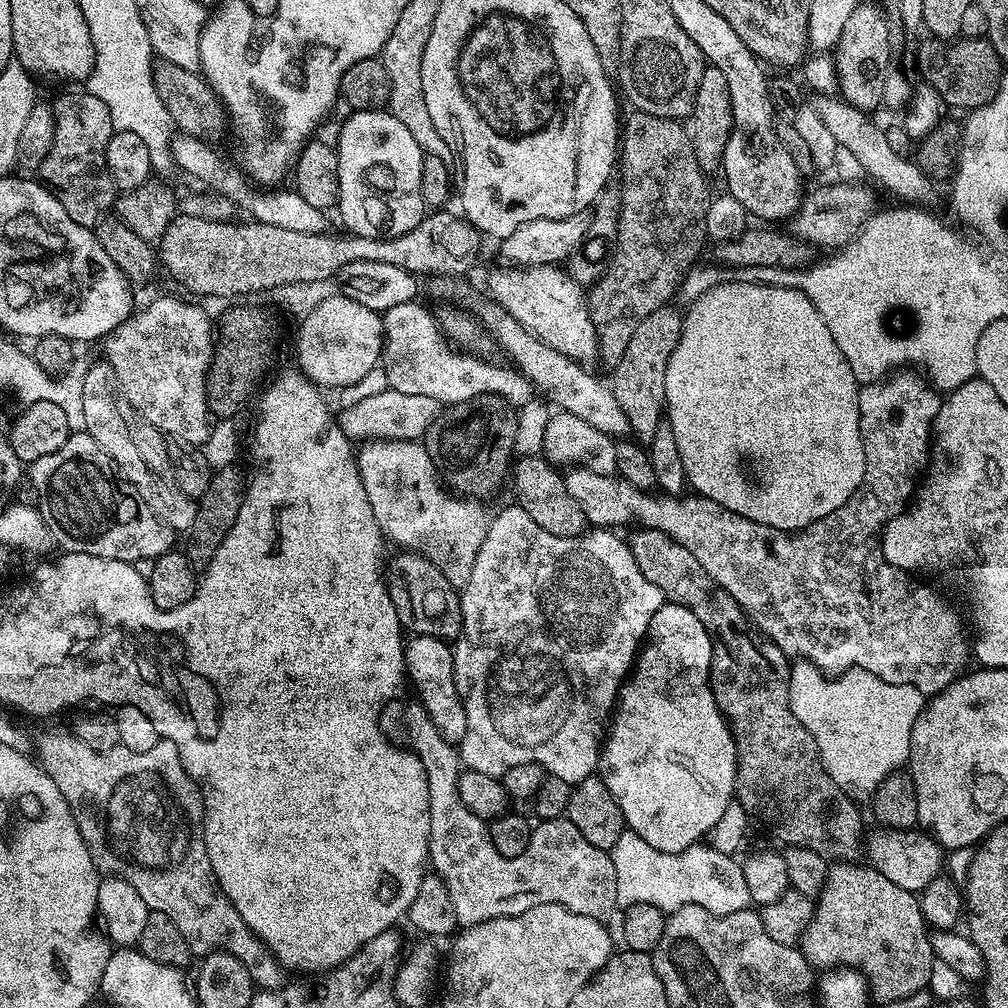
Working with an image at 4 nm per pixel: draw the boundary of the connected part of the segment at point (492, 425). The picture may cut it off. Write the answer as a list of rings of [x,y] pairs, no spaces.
[[[475,396],[473,400],[447,405],[422,437],[443,483],[457,493],[469,492],[472,496],[494,491],[514,460],[516,419],[513,405],[501,396]]]

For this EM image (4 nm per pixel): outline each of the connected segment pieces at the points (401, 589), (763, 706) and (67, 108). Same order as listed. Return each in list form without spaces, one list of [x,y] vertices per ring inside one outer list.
[[[400,550],[396,553],[398,553],[396,558],[389,561],[386,583],[401,625],[405,629],[413,628],[411,631],[421,636],[455,641],[464,625],[457,585],[448,574],[439,569],[439,566],[428,560],[423,552]]]
[[[653,528],[636,530],[630,539],[630,547],[634,554],[634,562],[638,562],[638,570],[648,581],[654,582],[658,590],[662,590],[665,601],[669,604],[686,606],[698,622],[706,630],[712,643],[712,665],[708,675],[708,684],[712,687],[714,702],[718,710],[728,721],[736,747],[736,791],[734,798],[747,810],[749,817],[760,824],[765,824],[784,846],[802,846],[806,850],[814,850],[829,862],[852,862],[862,852],[862,832],[860,836],[860,812],[851,800],[849,793],[841,785],[830,778],[830,774],[822,766],[822,758],[818,750],[818,742],[814,742],[814,734],[794,718],[794,710],[790,706],[790,658],[771,640],[765,640],[752,626],[752,621],[744,611],[712,581],[710,574],[698,566],[698,558],[690,554],[684,546],[674,542],[666,534]]]
[[[90,90],[64,92],[50,107],[54,118],[54,142],[42,162],[38,179],[62,202],[66,214],[78,226],[95,229],[113,211],[118,189],[106,166],[106,146],[114,131],[112,111]]]

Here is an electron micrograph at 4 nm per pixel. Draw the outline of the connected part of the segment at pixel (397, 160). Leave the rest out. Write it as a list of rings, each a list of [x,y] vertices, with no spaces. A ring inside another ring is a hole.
[[[377,110],[374,112],[357,112],[353,111],[340,124],[341,134],[340,141],[335,146],[338,162],[339,162],[339,178],[340,178],[340,200],[338,205],[338,213],[340,212],[340,220],[345,224],[349,233],[357,236],[365,236],[366,238],[378,238],[379,240],[393,240],[402,234],[406,234],[410,230],[414,230],[414,226],[418,226],[418,222],[423,220],[426,215],[426,205],[422,198],[422,158],[426,154],[424,149],[418,146],[418,142],[414,142],[414,134],[410,134],[410,130],[406,126],[402,126],[402,122],[398,122],[398,118],[394,118],[392,113],[387,110]]]

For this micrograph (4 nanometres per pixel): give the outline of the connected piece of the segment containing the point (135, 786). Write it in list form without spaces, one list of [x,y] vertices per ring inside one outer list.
[[[44,732],[40,737],[35,737],[34,756],[50,782],[58,786],[62,798],[66,798],[70,814],[97,869],[109,876],[121,876],[130,882],[130,886],[134,886],[134,890],[138,890],[149,910],[166,914],[166,918],[182,930],[182,938],[186,938],[193,957],[203,958],[217,950],[229,952],[238,958],[238,962],[242,962],[242,966],[246,966],[257,989],[283,988],[286,983],[285,969],[250,931],[246,922],[242,922],[242,914],[234,910],[216,880],[204,841],[204,799],[200,797],[200,789],[186,774],[174,742],[159,739],[150,750],[141,753],[123,747],[99,752],[90,750],[86,742],[64,732]]]

